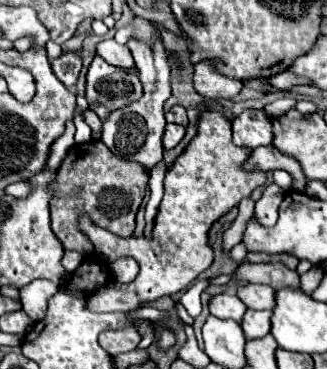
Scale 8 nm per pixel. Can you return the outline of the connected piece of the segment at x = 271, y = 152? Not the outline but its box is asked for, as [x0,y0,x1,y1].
[243,146,307,192]

